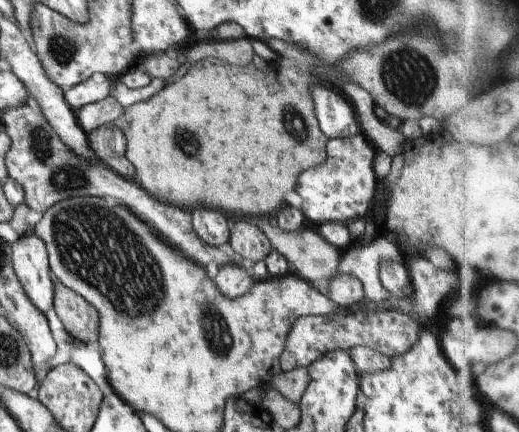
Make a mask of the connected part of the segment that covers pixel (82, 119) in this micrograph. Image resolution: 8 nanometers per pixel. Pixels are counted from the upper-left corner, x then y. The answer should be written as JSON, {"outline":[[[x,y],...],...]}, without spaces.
{"outline":[[[109,93],[99,101],[78,109],[75,116],[78,124],[88,134],[103,125],[113,123],[118,117],[121,117],[123,112],[124,107]]]}

